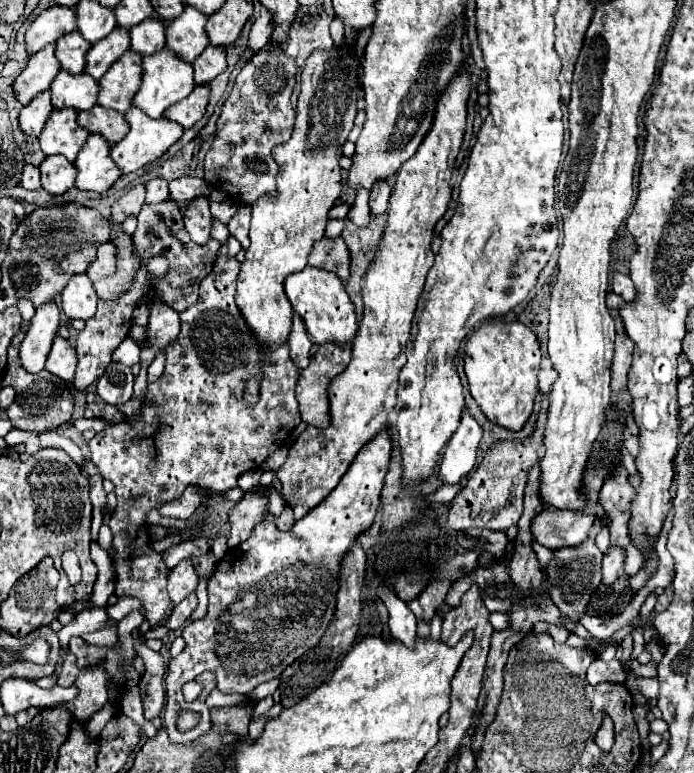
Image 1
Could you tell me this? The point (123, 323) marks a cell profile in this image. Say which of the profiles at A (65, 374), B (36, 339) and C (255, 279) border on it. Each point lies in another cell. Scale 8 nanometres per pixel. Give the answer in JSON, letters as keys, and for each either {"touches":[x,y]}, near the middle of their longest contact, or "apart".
{"A":{"touches":[76,364]},"B":"apart","C":"apart"}

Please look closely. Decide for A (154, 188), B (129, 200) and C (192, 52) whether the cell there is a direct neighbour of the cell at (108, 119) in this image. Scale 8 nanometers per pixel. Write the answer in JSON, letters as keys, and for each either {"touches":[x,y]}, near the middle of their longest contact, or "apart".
{"A":"apart","B":"apart","C":"apart"}

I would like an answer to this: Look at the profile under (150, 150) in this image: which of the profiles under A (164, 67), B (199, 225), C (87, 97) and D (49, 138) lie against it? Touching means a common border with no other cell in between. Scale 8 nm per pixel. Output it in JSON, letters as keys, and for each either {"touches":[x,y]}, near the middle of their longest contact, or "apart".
{"A":{"touches":[145,113]},"B":"apart","C":"apart","D":"apart"}

